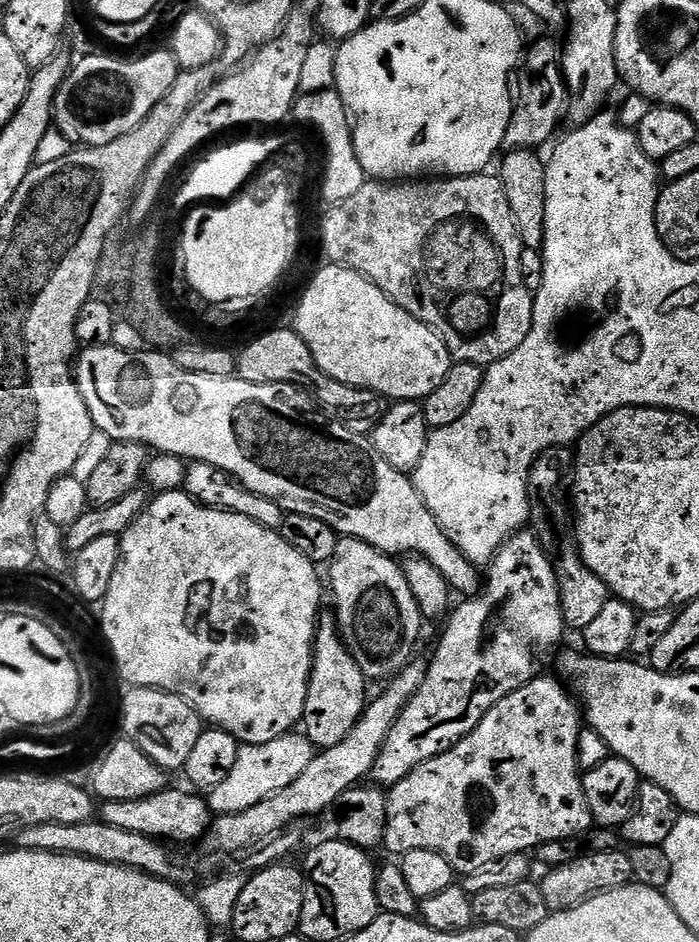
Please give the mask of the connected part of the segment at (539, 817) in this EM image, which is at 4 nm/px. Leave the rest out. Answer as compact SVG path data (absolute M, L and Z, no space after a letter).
M543 674L537 675L529 684L523 684L518 690L514 690L502 702L498 702L478 722L478 726L462 742L458 742L448 752L441 756L430 758L422 766L418 766L402 782L391 785L388 792L388 821L386 822L386 834L384 835L383 847L389 848L396 858L404 855L410 850L434 850L450 862L452 869L457 874L467 874L474 870L479 870L486 866L486 862L494 862L494 858L506 858L506 854L515 852L528 852L536 848L539 844L552 844L555 840L567 842L572 837L583 837L594 821L590 814L590 806L586 802L584 793L584 782L582 779L582 769L578 763L578 738L582 727L582 708L573 696L563 688L556 680L551 680Z

